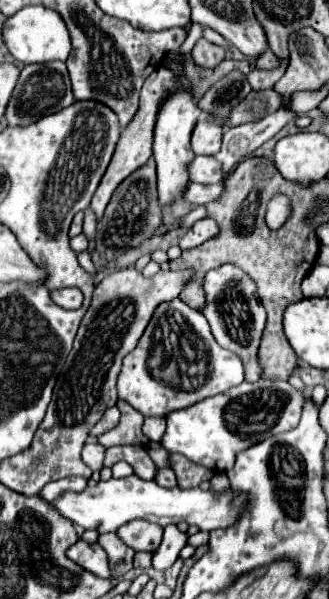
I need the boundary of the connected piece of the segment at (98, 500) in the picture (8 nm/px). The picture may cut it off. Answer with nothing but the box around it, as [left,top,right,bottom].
[52,475,240,535]

